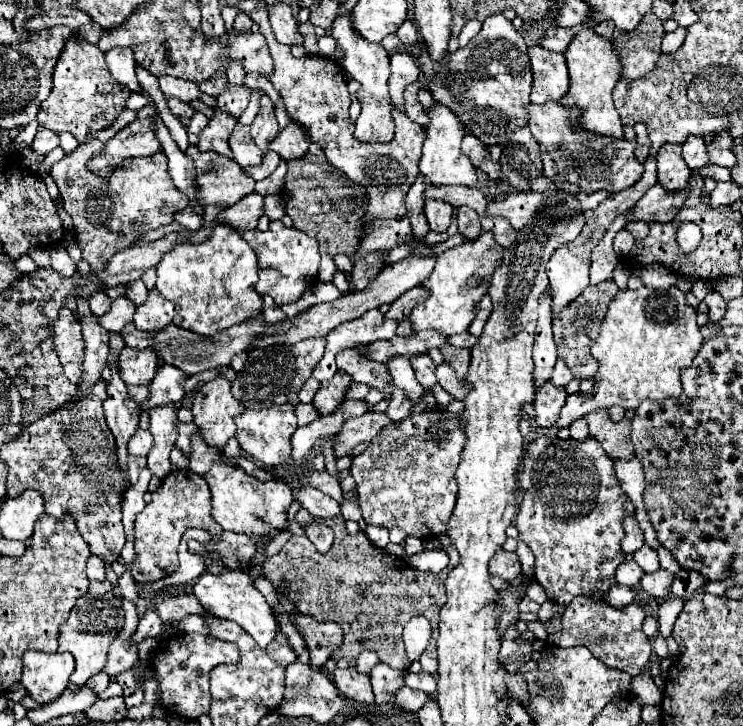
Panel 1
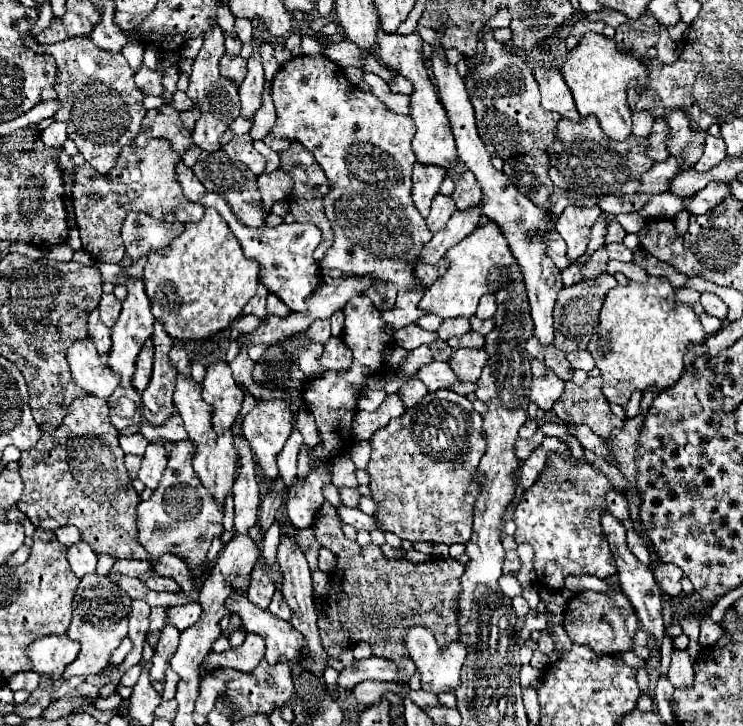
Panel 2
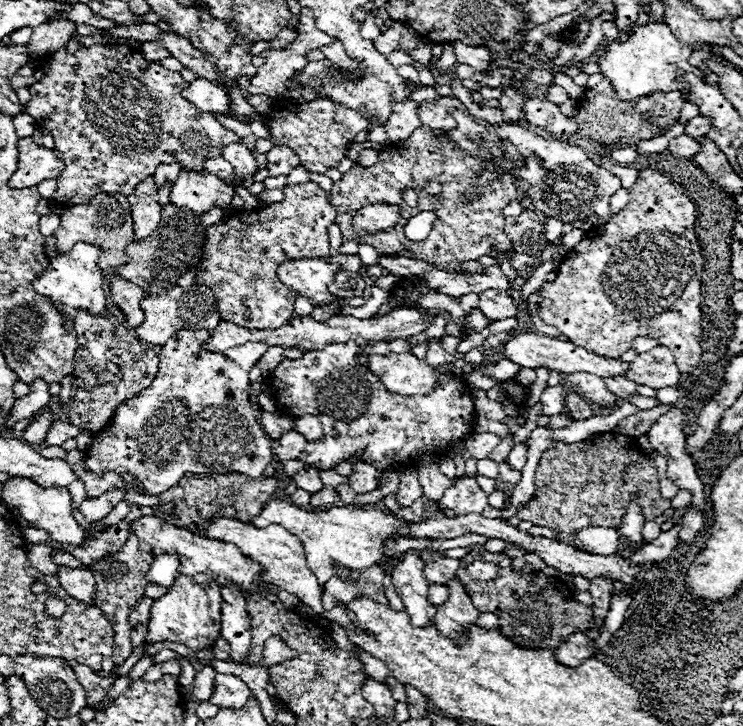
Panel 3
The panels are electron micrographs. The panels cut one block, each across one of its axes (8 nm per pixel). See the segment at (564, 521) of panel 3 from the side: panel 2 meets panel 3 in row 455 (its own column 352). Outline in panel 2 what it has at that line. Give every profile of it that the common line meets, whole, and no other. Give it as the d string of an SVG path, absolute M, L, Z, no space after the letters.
M324 502L320 508L312 530L318 542L334 552L338 560L336 570L330 574L330 592L318 602L326 608L326 614L318 616L322 646L332 658L338 658L342 646L364 640L372 646L374 656L396 664L400 682L408 682L416 672L404 646L404 634L410 626L428 628L440 646L458 640L458 596L464 564L454 558L430 558L422 564L414 564L406 558L388 560L382 556L380 546L374 544L368 544L362 550L342 534L338 512L330 502Z

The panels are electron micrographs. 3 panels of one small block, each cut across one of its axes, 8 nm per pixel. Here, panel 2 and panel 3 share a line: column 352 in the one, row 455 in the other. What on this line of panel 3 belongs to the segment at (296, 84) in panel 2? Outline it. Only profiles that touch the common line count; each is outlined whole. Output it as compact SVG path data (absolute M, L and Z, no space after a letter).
M182 330L176 332L158 352L160 368L156 378L148 388L138 392L132 400L120 404L112 422L92 438L88 448L90 460L96 464L86 464L94 474L104 474L108 470L118 472L124 480L136 480L148 494L162 494L176 486L180 478L188 472L192 474L228 474L240 472L250 478L260 478L264 468L272 462L270 436L262 430L254 416L254 404L250 402L248 372L260 360L260 356L270 348L268 344L242 344L238 348L228 348L224 352L212 354L202 350L202 342L208 340L206 330Z

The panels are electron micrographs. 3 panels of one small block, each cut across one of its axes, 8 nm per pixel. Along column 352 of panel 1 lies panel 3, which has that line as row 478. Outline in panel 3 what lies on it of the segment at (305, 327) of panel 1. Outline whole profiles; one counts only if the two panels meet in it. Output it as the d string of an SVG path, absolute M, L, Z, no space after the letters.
M304 468L304 470L296 472L296 474L292 476L292 480L294 480L294 484L296 484L298 488L302 488L302 490L306 490L306 492L310 492L310 494L322 490L322 486L324 486L324 484L320 482L318 470L314 470L314 468Z

